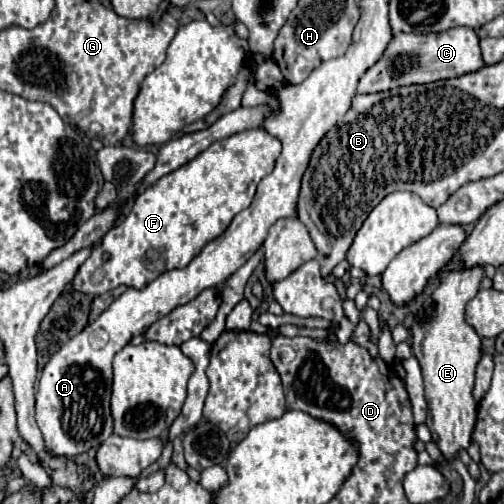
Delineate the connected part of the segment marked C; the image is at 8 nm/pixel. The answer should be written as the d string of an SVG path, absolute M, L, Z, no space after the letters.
M454 27L440 33L396 33L380 61L376 61L360 79L358 93L390 91L402 85L424 85L440 79L454 79L476 73L484 67L480 37L472 27Z

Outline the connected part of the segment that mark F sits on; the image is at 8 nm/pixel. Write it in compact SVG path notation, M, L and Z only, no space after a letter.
M260 127L246 129L212 143L206 151L196 155L192 161L164 175L156 185L148 187L142 195L136 197L128 217L122 219L118 225L114 225L102 237L100 247L96 245L92 251L92 257L78 269L72 281L72 289L86 295L102 295L118 285L140 289L148 281L152 281L152 277L158 277L164 271L188 265L188 261L192 261L192 257L196 257L206 243L210 243L212 239L216 239L218 235L226 231L234 215L250 207L256 193L256 185L260 183L262 177L272 173L274 163L280 157L280 151L282 151L280 141Z

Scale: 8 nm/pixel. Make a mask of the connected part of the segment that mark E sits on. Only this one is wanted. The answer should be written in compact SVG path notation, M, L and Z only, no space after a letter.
M460 269L448 273L448 277L444 277L432 291L430 299L422 303L410 327L412 353L418 359L424 377L424 397L428 403L426 427L446 461L454 461L462 449L470 447L470 437L476 425L476 399L472 389L474 371L482 351L480 337L464 319L464 307L478 293L482 275L482 269Z

